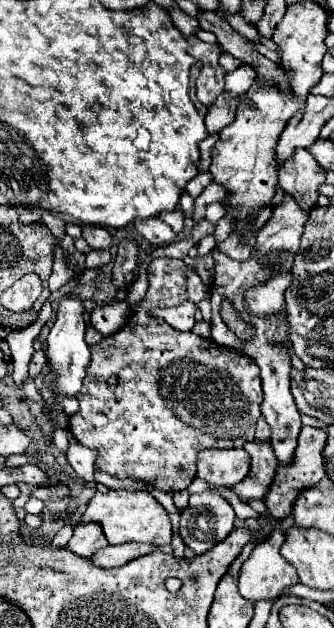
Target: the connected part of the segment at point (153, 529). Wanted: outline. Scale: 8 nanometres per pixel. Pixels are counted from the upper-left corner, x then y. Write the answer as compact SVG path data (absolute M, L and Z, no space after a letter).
M110 490L108 494L96 492L94 498L88 502L86 512L82 514L78 524L96 522L102 526L106 540L110 544L124 544L124 542L142 542L164 546L172 540L172 524L166 510L158 504L158 500L150 492L128 492L128 490Z

